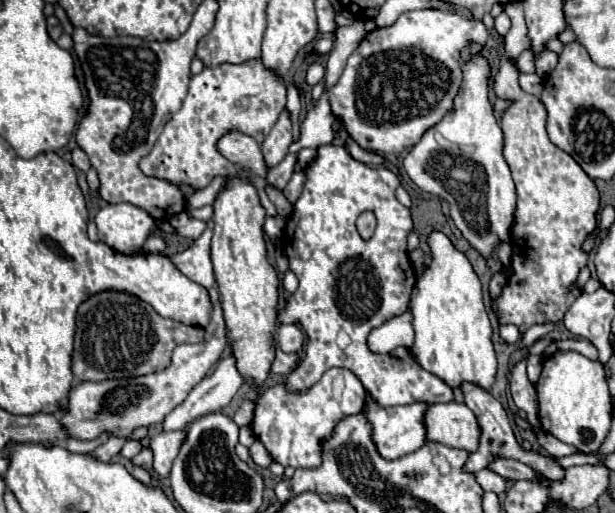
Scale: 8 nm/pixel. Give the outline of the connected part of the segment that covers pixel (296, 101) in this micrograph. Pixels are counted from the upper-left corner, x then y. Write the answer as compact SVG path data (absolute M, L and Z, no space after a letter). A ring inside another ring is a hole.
M291 83L287 86L287 104L286 108L289 111L291 121L293 123L292 133L293 141L299 139L300 123L299 113L301 111L300 94L296 83Z

